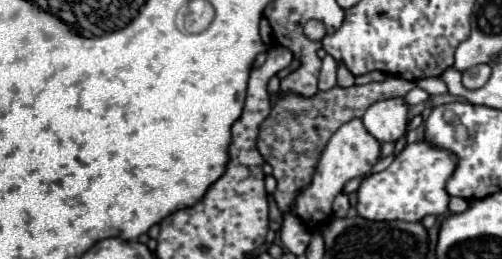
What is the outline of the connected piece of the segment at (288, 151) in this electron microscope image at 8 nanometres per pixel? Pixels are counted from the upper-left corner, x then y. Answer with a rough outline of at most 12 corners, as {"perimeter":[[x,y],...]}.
{"perimeter":[[386,78],[278,98],[258,152],[282,212],[310,184],[328,138],[416,84]]}

